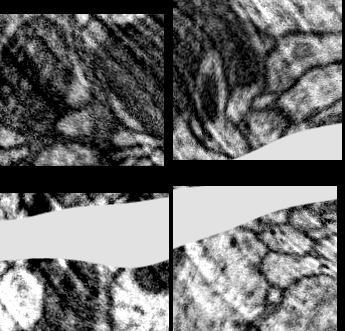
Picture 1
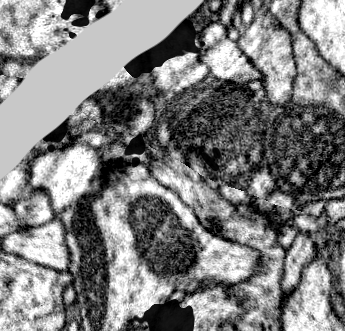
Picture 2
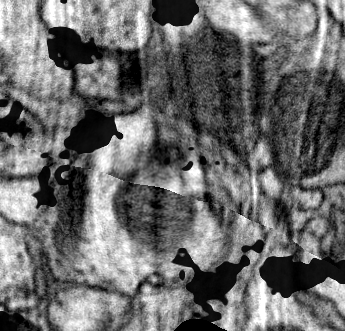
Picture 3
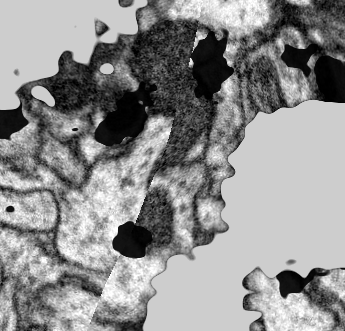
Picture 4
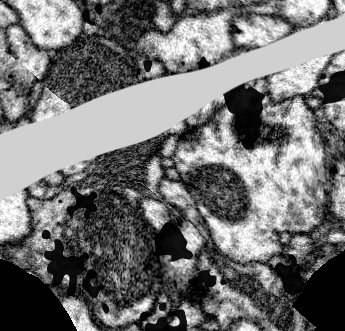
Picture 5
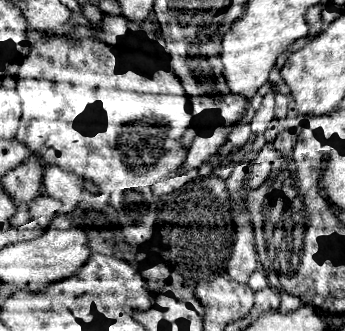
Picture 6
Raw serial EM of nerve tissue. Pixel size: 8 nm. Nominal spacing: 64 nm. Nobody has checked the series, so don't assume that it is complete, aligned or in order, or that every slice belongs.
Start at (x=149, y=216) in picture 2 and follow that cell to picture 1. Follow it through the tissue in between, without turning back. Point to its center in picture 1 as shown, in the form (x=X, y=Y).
(x=184, y=280)

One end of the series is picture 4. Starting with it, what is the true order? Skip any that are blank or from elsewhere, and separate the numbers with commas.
4, 6, 1, 5, 3, 2

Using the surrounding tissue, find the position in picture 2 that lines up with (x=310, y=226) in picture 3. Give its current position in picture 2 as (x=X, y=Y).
(x=301, y=221)

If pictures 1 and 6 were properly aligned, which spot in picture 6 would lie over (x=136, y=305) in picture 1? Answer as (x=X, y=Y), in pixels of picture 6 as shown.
(x=167, y=92)

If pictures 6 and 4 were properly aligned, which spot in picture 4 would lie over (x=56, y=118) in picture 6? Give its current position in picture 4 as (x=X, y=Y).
(x=90, y=210)

